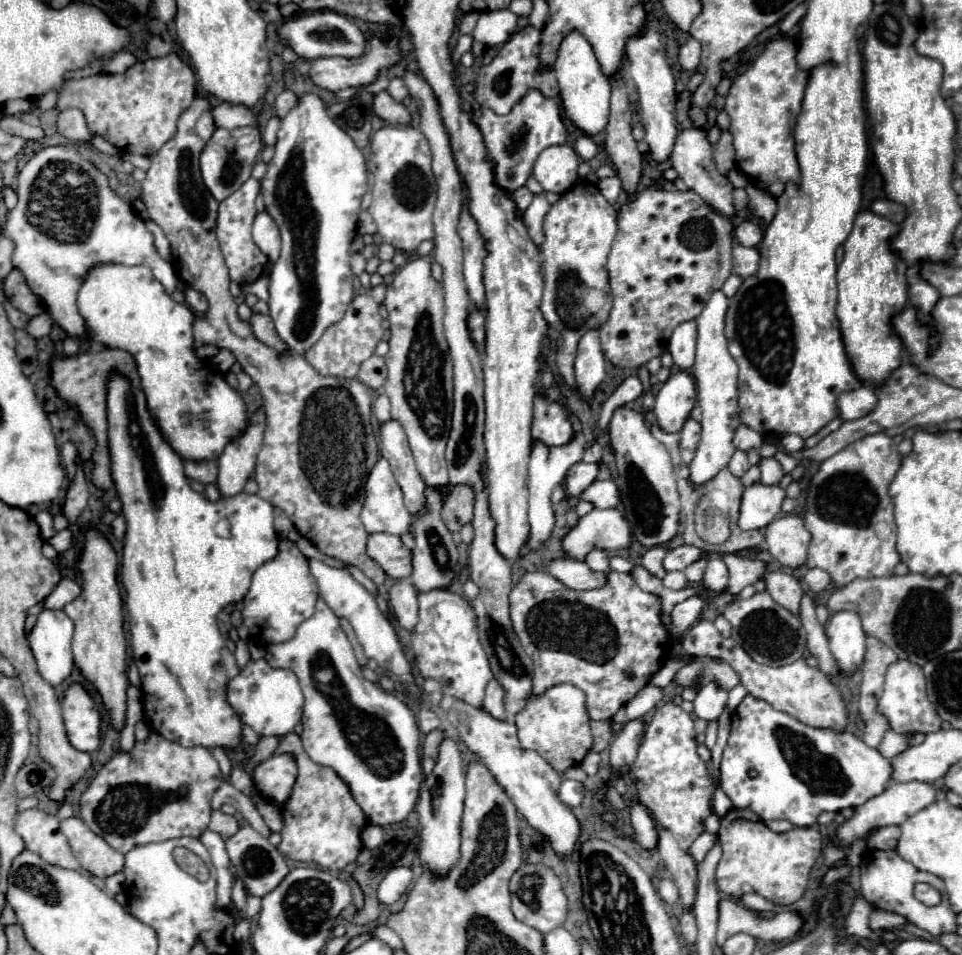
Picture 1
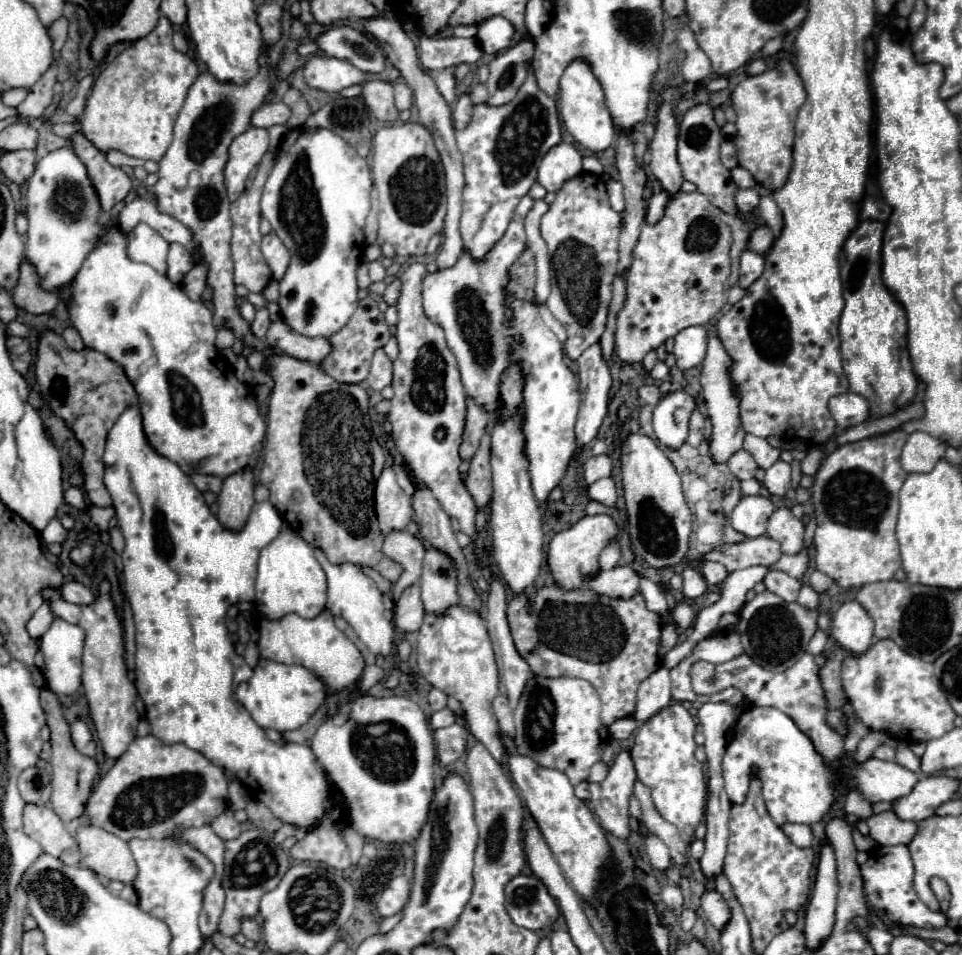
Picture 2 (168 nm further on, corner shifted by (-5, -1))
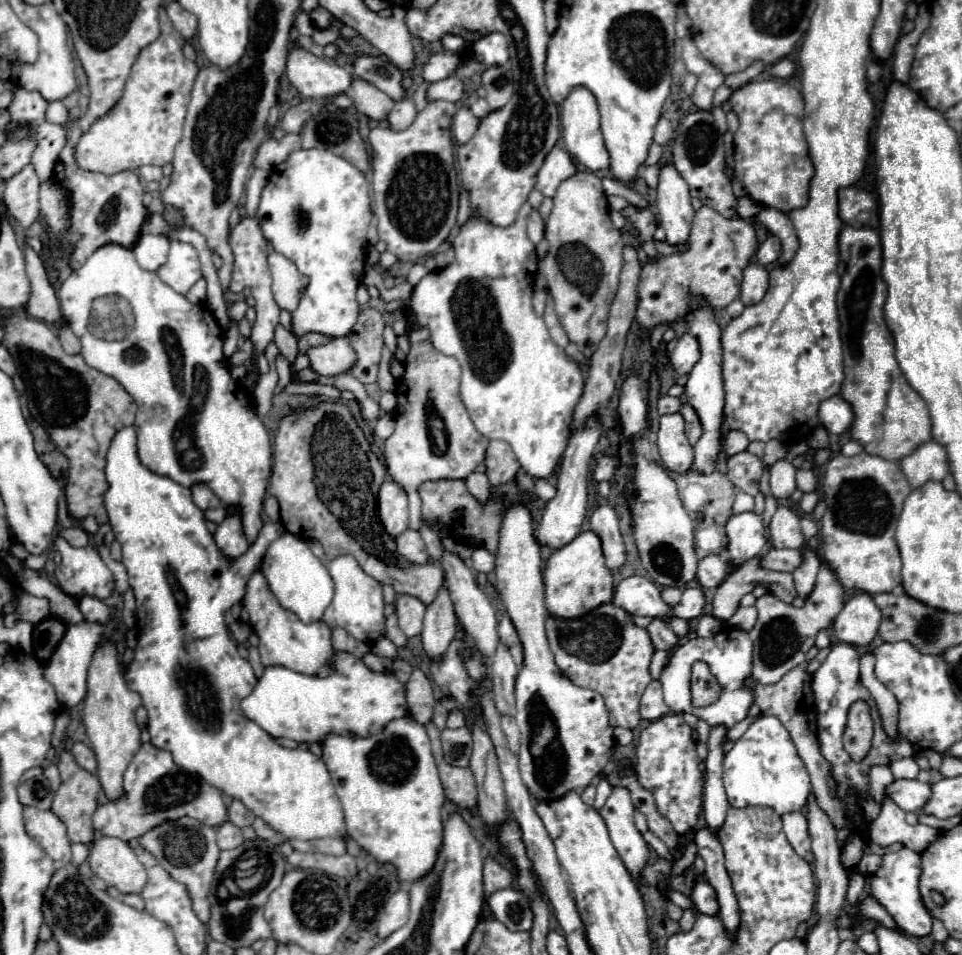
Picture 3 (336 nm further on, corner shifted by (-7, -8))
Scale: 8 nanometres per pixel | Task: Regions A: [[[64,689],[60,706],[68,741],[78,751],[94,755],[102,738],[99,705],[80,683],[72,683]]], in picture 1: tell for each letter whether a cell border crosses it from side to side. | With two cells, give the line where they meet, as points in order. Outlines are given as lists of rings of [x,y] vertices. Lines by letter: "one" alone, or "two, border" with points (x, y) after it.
A: one

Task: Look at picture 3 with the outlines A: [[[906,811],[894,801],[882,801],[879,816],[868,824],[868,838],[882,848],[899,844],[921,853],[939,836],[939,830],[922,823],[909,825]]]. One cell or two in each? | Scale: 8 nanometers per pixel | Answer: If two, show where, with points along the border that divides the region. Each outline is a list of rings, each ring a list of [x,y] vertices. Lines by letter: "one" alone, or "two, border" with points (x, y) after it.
A: one

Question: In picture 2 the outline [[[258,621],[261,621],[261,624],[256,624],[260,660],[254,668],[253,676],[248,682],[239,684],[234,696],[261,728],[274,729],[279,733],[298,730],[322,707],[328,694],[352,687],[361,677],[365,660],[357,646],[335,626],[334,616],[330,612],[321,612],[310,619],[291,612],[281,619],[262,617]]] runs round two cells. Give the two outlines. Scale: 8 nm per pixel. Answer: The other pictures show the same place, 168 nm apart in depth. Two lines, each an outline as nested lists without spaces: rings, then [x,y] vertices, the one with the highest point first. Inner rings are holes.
[[[291,612],[281,619],[259,618],[258,650],[260,659],[269,659],[280,664],[305,666],[326,684],[328,693],[350,688],[361,677],[365,660],[357,646],[335,626],[330,612],[321,612],[315,618],[302,618]]]
[[[260,659],[254,669],[253,676],[239,684],[234,696],[261,728],[279,733],[298,730],[322,707],[329,694],[326,684],[305,666]]]

